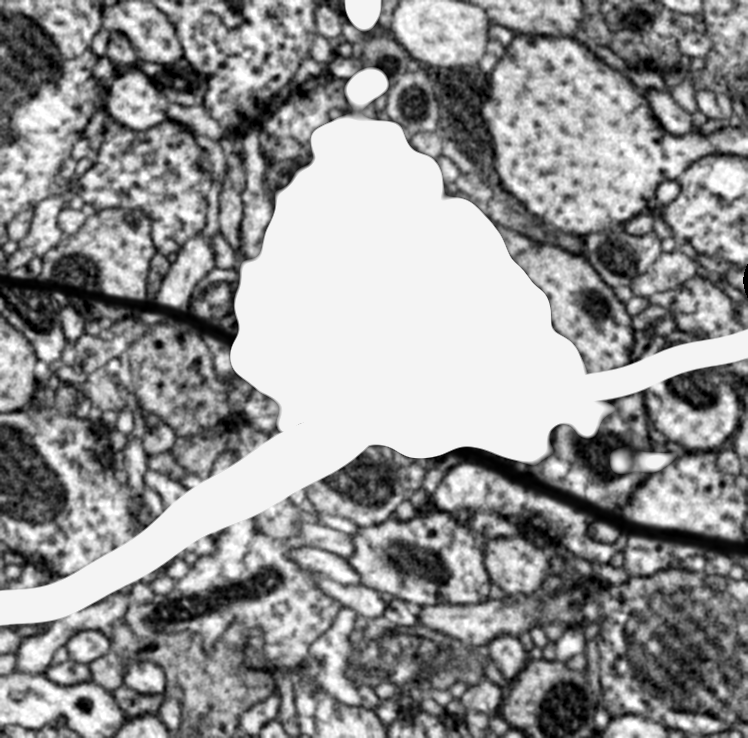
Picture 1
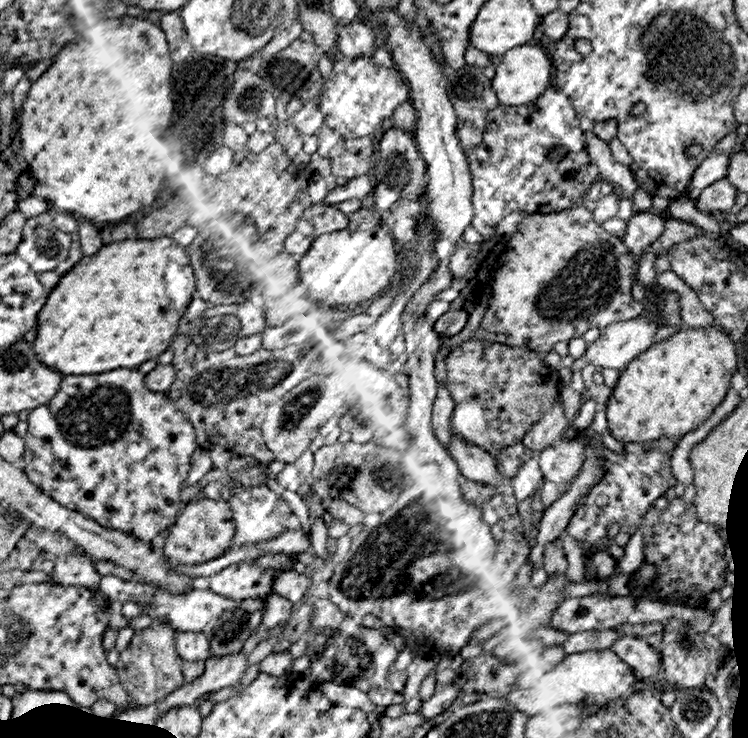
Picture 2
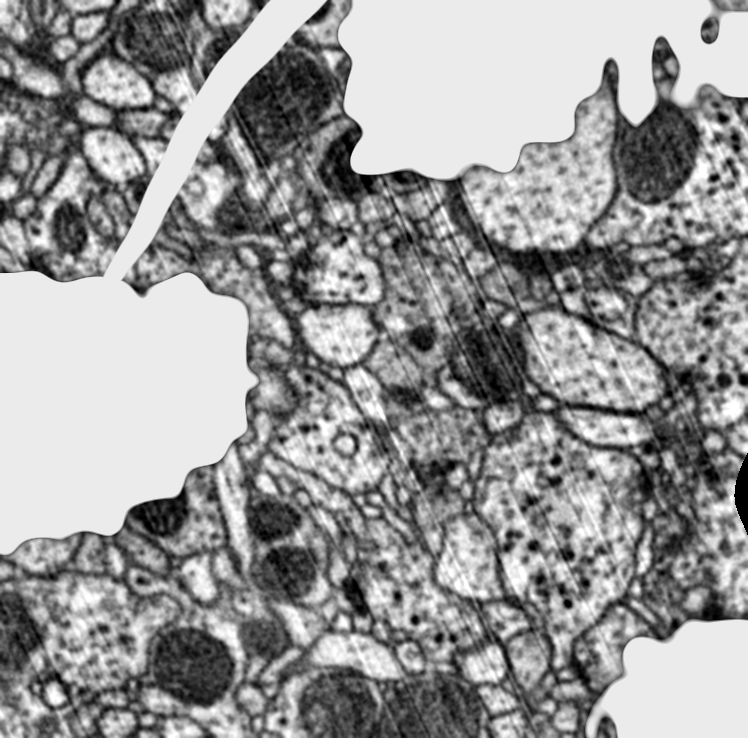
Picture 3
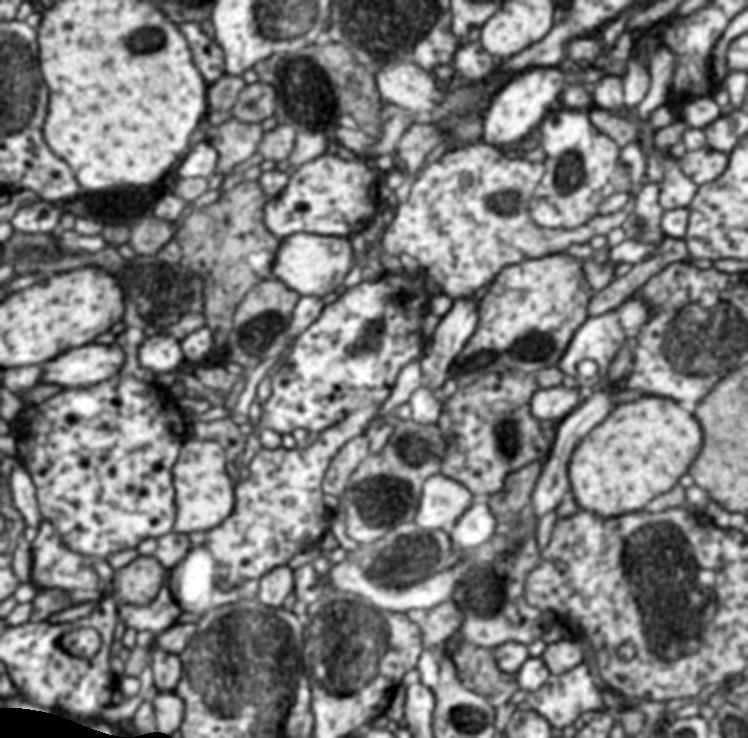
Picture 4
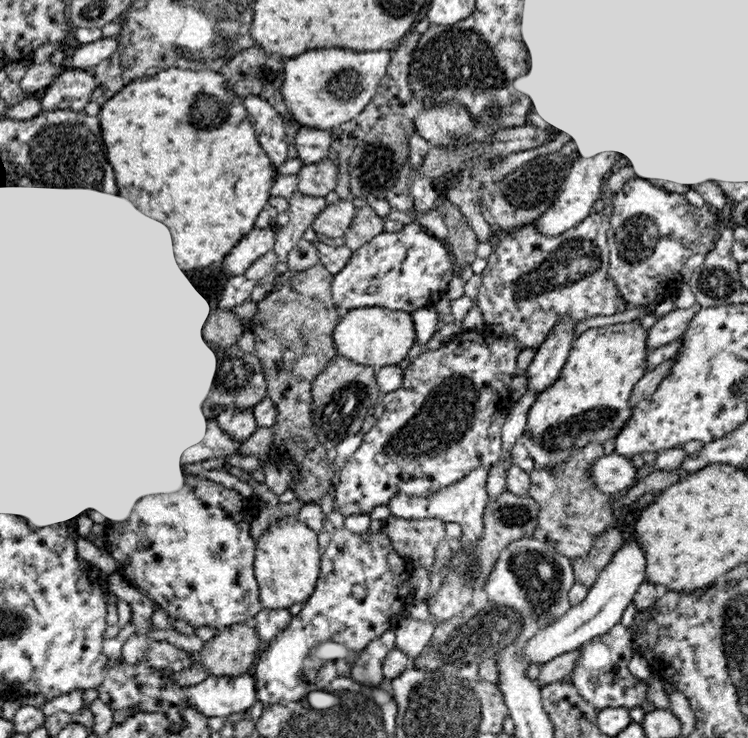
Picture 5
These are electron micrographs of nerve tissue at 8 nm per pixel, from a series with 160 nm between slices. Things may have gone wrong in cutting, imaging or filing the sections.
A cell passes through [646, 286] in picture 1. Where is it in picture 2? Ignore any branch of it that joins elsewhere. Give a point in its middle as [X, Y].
[5, 239]

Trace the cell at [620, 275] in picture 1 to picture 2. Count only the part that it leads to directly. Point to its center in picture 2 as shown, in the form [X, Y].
[43, 247]

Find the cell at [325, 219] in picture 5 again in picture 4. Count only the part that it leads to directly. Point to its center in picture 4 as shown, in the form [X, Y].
[277, 146]

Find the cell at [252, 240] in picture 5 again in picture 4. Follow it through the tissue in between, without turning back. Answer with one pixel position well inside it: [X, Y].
[201, 163]

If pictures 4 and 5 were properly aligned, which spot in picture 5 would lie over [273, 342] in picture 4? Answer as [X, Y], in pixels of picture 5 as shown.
[354, 418]

